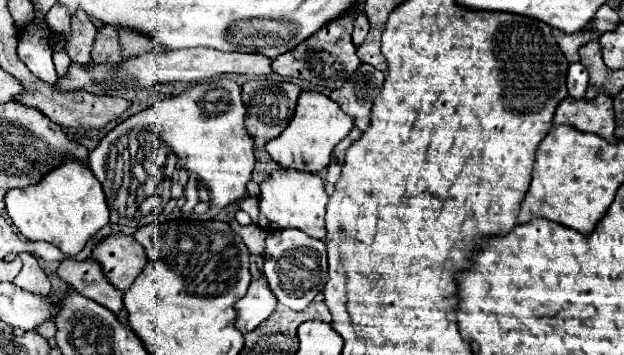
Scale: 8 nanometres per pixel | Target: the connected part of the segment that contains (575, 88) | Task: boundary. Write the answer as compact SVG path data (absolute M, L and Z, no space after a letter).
M581 62L569 64L569 72L567 72L569 96L571 98L583 98L585 90L587 90L587 84L589 84L589 74L585 72L585 66Z

